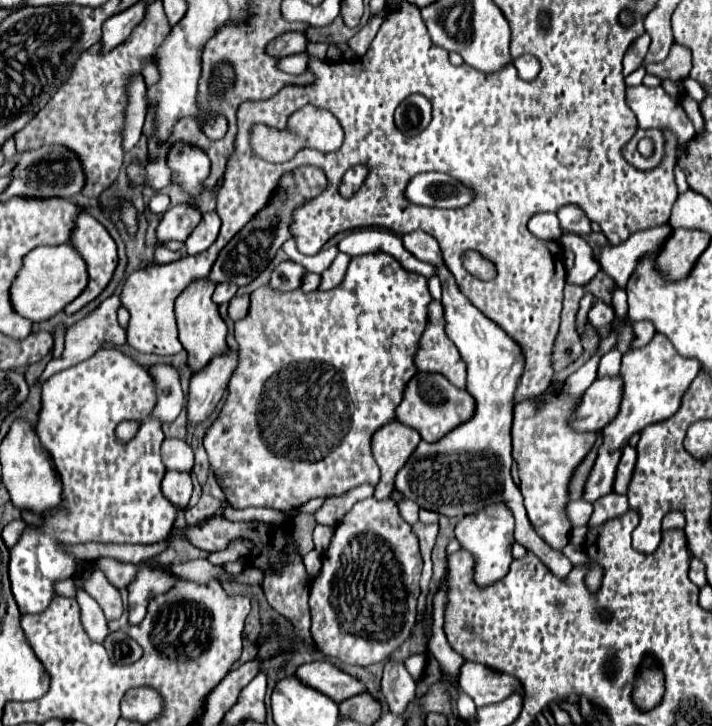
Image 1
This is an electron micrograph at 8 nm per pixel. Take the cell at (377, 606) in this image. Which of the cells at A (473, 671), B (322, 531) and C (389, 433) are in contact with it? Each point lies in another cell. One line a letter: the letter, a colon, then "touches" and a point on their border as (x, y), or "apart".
A: apart
B: touches (329, 542)
C: touches (380, 499)

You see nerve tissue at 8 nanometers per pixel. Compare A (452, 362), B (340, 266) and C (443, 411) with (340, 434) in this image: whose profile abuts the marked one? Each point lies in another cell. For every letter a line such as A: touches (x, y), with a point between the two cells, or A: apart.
A: touches (421, 336)
B: touches (342, 279)
C: touches (403, 395)

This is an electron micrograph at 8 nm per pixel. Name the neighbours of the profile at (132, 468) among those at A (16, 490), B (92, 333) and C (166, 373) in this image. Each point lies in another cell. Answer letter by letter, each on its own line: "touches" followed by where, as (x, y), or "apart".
A: touches (55, 469)
B: touches (80, 362)
C: touches (155, 396)

